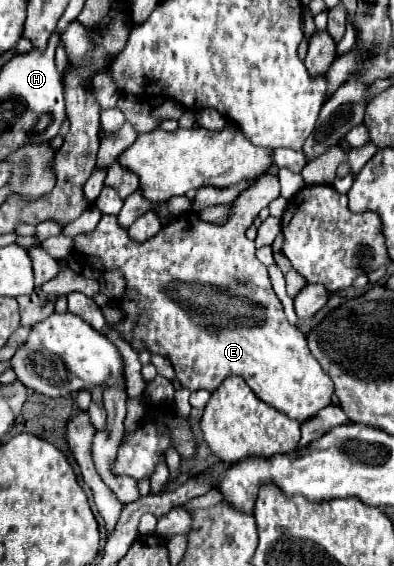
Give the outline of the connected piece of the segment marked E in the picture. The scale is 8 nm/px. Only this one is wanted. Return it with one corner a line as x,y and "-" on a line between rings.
263,174
235,198
223,224
205,222
197,216
197,212
189,212
171,222
177,224
177,230
171,230
169,224
157,236
145,242
133,240
129,230
117,224
117,216
103,214
93,232
73,238
73,252
83,252
83,258
101,260
105,270
121,270
123,278
127,280
127,288
119,298
119,312
123,316
119,322
109,326
117,330
135,352
149,350
149,354
161,354
169,358
183,388
191,392
215,392
227,376
241,376
265,404
285,412
289,418
303,422
317,414
323,406
331,404
333,382
329,376
325,376
321,364
317,364
315,356
309,352
305,334
287,322
283,306
273,292
267,266
263,266
255,256
255,242
245,236
245,230
253,224
259,210
279,194
279,176

